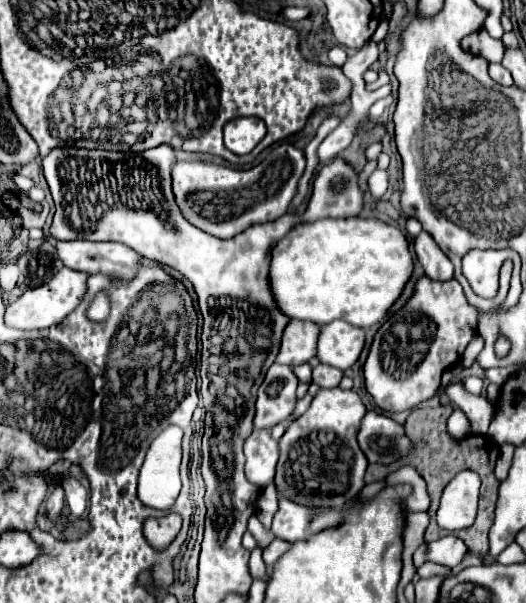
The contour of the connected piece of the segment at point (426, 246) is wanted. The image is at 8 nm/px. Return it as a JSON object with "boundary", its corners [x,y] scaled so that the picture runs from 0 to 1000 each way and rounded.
{"boundary":[[[802,383],[787,396],[787,416],[795,423],[795,433],[806,443],[806,453],[825,466],[856,466],[863,459],[863,443],[856,439],[856,430],[825,406],[825,396]]]}

